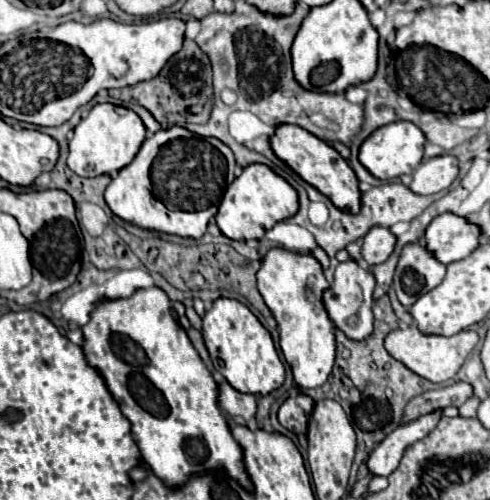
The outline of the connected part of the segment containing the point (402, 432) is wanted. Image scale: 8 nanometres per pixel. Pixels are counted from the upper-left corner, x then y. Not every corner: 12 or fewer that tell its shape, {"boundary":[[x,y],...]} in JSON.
{"boundary":[[441,409],[391,431],[367,459],[371,475],[391,475],[405,449],[437,427]]}

